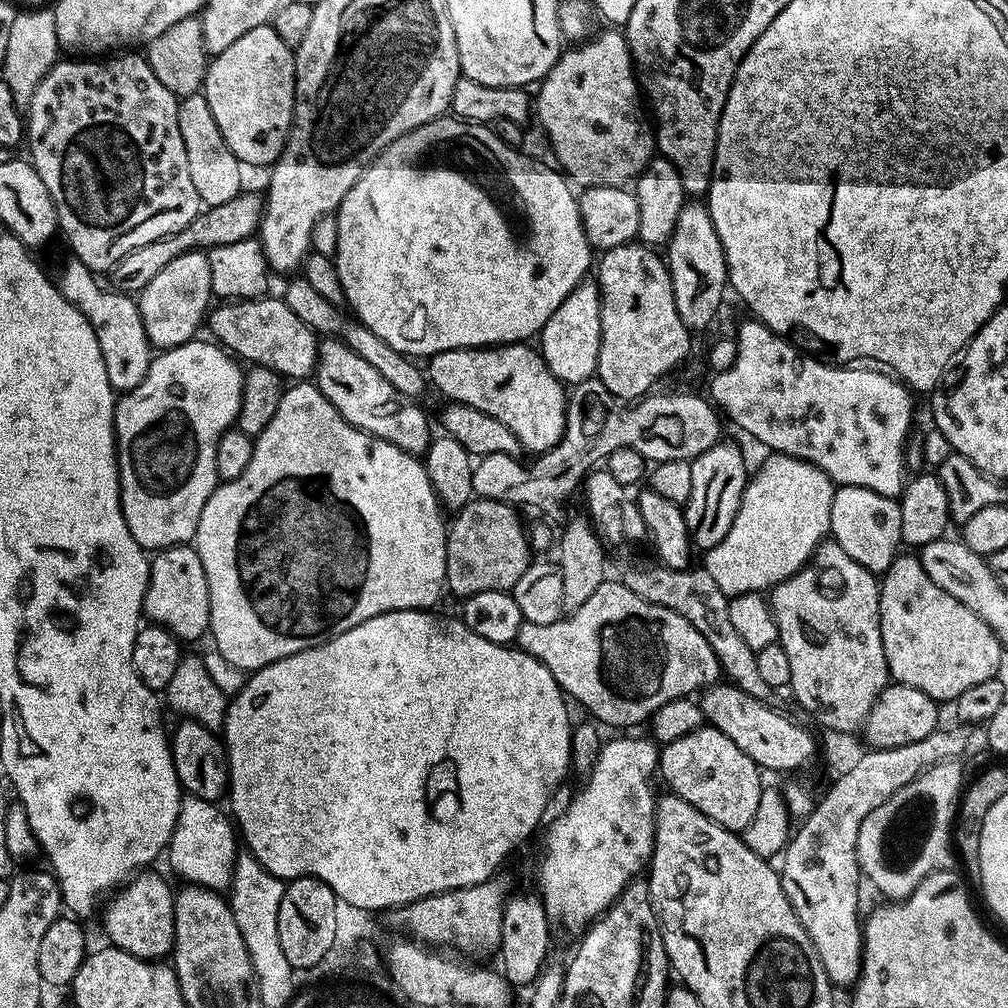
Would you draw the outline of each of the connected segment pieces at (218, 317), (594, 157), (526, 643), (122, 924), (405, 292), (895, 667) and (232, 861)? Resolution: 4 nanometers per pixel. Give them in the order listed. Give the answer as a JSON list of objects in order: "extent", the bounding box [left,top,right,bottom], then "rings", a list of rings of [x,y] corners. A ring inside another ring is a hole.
[{"extent":[210,299,317,381],"rings":[[[268,299],[217,303],[210,312],[212,332],[217,336],[213,337],[233,357],[241,361],[249,360],[249,365],[269,368],[282,378],[293,376],[293,381],[303,381],[316,371],[317,333],[308,328],[306,322],[302,322],[302,318],[298,318],[298,314],[294,314],[294,310],[284,304],[283,299]]]},{"extent":[534,31,654,186],"rings":[[[601,31],[585,39],[581,48],[561,51],[556,65],[539,81],[540,93],[534,96],[534,120],[540,123],[552,143],[555,163],[580,186],[627,185],[635,181],[654,158],[654,128],[642,103],[642,89],[636,79],[628,39],[623,31],[608,31],[612,32]]]},{"extent":[514,578,722,730],"rings":[[[612,578],[605,579],[578,610],[561,615],[549,624],[521,624],[514,644],[520,651],[542,662],[546,670],[554,674],[565,697],[572,699],[573,696],[582,707],[588,708],[593,721],[609,724],[612,728],[624,728],[620,730],[632,730],[628,728],[643,720],[644,723],[651,721],[652,715],[666,706],[666,702],[691,697],[717,683],[722,676],[718,658],[714,650],[710,650],[710,642],[706,642],[682,614],[674,614],[674,610],[666,610],[666,606],[638,598],[627,583],[620,581],[619,584]]]},{"extent":[104,870,176,961],"rings":[[[152,870],[141,871],[115,893],[117,896],[113,898],[112,905],[104,912],[104,932],[111,947],[120,948],[139,960],[155,961],[167,957],[176,943],[174,888],[158,873],[148,871]]]},{"extent":[334,118,594,358],"rings":[[[455,118],[431,120],[428,124],[418,126],[413,132],[400,136],[389,148],[385,148],[365,168],[364,173],[358,178],[358,182],[354,182],[354,186],[350,186],[346,198],[342,198],[339,208],[334,213],[338,222],[338,250],[334,259],[338,278],[342,282],[344,299],[347,307],[349,309],[352,307],[356,311],[353,312],[355,319],[365,324],[370,330],[374,330],[374,334],[378,334],[378,338],[382,338],[382,342],[390,342],[390,346],[394,346],[394,350],[413,358],[421,358],[420,356],[431,358],[440,352],[455,348],[482,348],[514,344],[527,341],[540,333],[546,326],[550,314],[554,314],[554,310],[558,310],[558,306],[562,306],[562,302],[566,302],[566,294],[570,294],[570,290],[574,290],[579,284],[585,283],[587,276],[584,275],[587,274],[588,267],[591,264],[593,267],[594,264],[594,256],[592,260],[594,249],[592,243],[586,238],[586,230],[582,226],[577,193],[575,191],[572,193],[573,185],[566,179],[565,173],[557,170],[548,162],[544,162],[544,172],[540,172],[540,162],[535,159],[531,160],[522,153],[523,151],[511,148],[506,142],[502,142],[502,138],[498,138],[492,133],[491,127],[470,124]],[[440,136],[468,136],[468,140],[480,140],[480,144],[484,144],[484,148],[488,148],[488,152],[492,152],[492,158],[500,164],[504,164],[504,168],[508,168],[508,176],[512,176],[512,184],[516,184],[516,188],[520,188],[520,196],[524,196],[524,204],[528,204],[528,216],[532,216],[532,240],[528,240],[528,244],[516,244],[516,240],[512,240],[512,236],[508,236],[508,228],[504,228],[504,220],[500,220],[500,216],[496,216],[496,208],[491,195],[481,185],[467,185],[468,205],[464,208],[463,202],[460,201],[460,180],[456,177],[457,169],[455,167],[440,173],[416,172],[416,152],[420,152],[420,148],[428,148],[428,144],[432,144],[432,140],[440,140]]]},{"extent":[880,555,1000,702],"rings":[[[897,555],[895,562],[883,573],[880,580],[880,629],[882,630],[882,650],[886,654],[888,675],[897,684],[905,684],[914,690],[922,690],[931,700],[943,702],[954,700],[970,686],[978,686],[978,682],[986,682],[997,675],[1000,668],[1000,639],[993,634],[990,626],[974,610],[962,606],[958,598],[946,594],[942,586],[938,586],[922,570],[919,559],[915,555]]]},{"extent":[166,795,238,890],"rings":[[[185,795],[180,801],[180,813],[172,841],[166,849],[166,860],[178,875],[192,886],[224,890],[231,885],[232,871],[236,869],[238,836],[227,815],[219,812],[211,800]]]}]

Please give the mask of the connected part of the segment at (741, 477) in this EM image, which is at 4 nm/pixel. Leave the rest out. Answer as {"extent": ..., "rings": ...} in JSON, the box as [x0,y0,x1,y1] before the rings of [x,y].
{"extent":[683,442,750,550],"rings":[[[717,442],[710,450],[703,452],[691,461],[690,498],[683,505],[688,534],[697,549],[707,550],[718,546],[726,538],[738,510],[740,499],[744,496],[744,485],[750,480],[750,468],[744,465],[744,456],[736,444]]]}

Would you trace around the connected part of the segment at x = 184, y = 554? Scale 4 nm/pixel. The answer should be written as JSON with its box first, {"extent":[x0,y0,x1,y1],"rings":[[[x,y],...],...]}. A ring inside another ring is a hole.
{"extent":[143,544,210,642],"rings":[[[175,544],[173,548],[157,551],[151,557],[148,570],[148,589],[144,595],[143,615],[148,616],[153,625],[165,628],[177,640],[187,642],[196,640],[200,635],[209,631],[208,619],[210,618],[210,594],[206,582],[206,570],[202,570],[202,558],[198,558],[195,547],[188,544]]]}

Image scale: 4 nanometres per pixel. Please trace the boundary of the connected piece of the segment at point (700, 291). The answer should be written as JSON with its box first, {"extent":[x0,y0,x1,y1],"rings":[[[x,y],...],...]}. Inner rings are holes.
{"extent":[666,203,729,333],"rings":[[[685,203],[674,234],[666,245],[666,263],[672,279],[672,304],[678,306],[678,318],[689,333],[706,331],[720,312],[724,288],[726,292],[729,282],[726,254],[722,250],[718,230],[714,230],[714,222],[703,203]]]}

